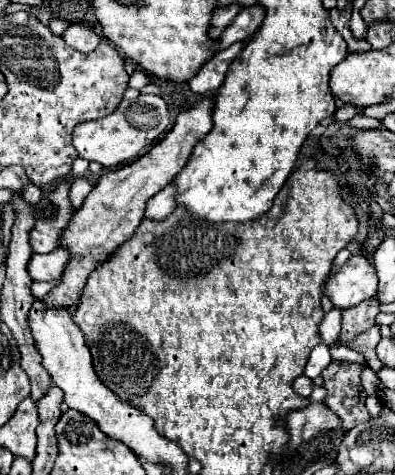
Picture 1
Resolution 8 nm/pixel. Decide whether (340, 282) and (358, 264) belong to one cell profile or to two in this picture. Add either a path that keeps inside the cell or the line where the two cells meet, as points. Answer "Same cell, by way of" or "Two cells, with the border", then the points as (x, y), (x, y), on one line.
Same cell, by way of (354, 275)

